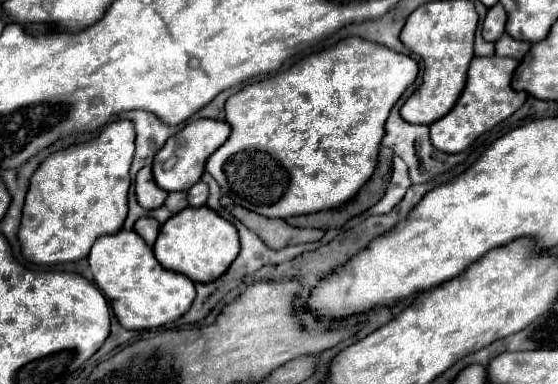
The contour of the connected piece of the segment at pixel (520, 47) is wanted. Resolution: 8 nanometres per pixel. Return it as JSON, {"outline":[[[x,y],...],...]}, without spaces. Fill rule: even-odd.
{"outline":[[[503,34],[503,38],[499,42],[495,42],[497,56],[509,56],[515,60],[523,60],[523,56],[529,52],[529,48],[531,48],[529,42],[519,42],[519,40],[511,38],[509,34]]]}

